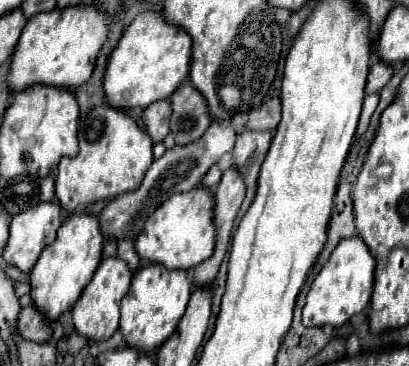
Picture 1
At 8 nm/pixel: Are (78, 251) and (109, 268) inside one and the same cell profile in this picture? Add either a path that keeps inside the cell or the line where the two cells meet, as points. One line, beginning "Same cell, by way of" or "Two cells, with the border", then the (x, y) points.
Two cells, with the border (69, 314), (82, 296), (87, 284), (92, 280), (102, 260)

